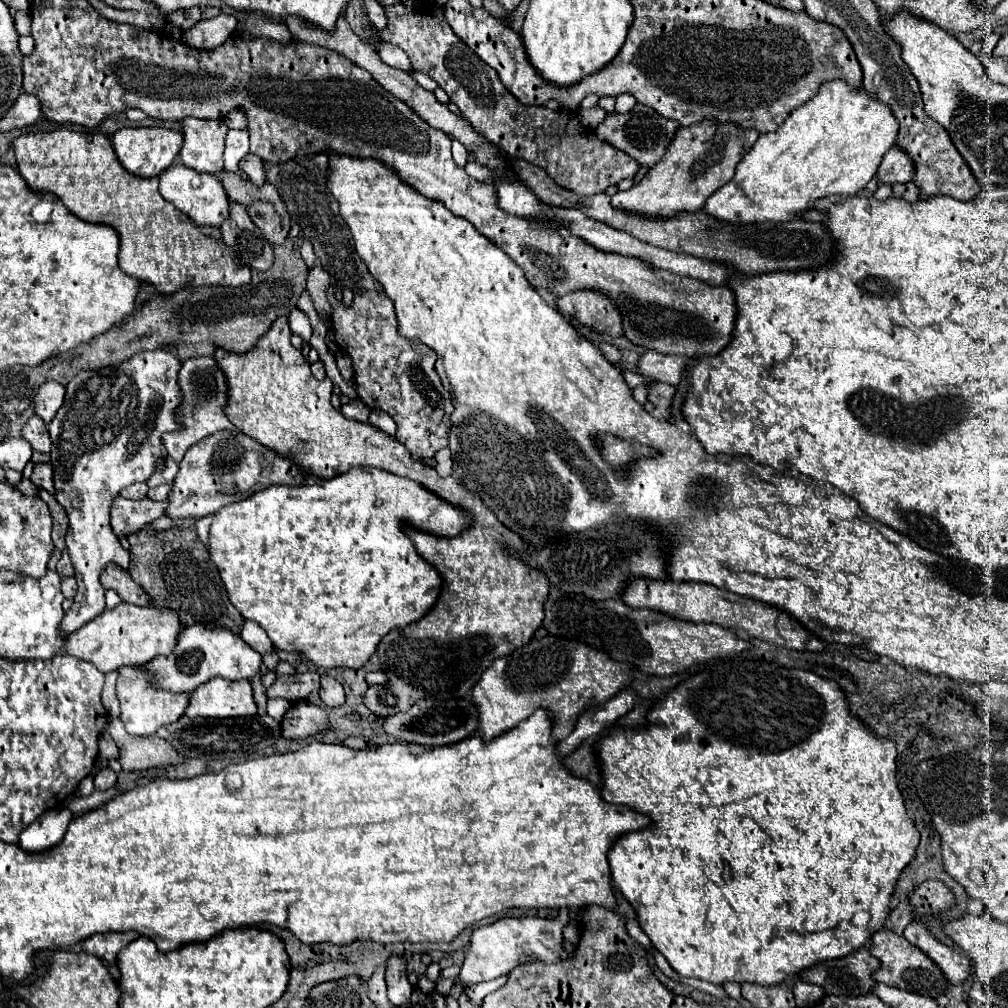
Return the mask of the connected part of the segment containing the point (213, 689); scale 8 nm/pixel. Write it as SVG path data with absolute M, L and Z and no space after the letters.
M208 680L208 684L202 684L196 688L196 692L190 694L190 704L184 712L188 718L244 718L256 714L256 702L252 698L252 686L248 680Z

